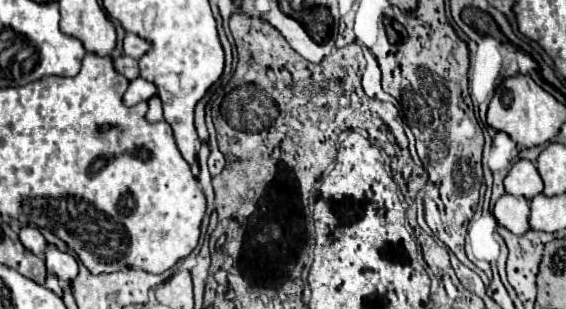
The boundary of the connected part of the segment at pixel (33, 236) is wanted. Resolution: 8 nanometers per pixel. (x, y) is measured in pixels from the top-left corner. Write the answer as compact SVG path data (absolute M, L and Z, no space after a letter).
M32 226L22 228L22 230L20 230L20 238L22 238L22 244L24 244L30 252L34 252L36 256L40 256L40 254L44 252L44 248L46 248L46 240L44 240L44 236L40 234L38 228L32 228Z

